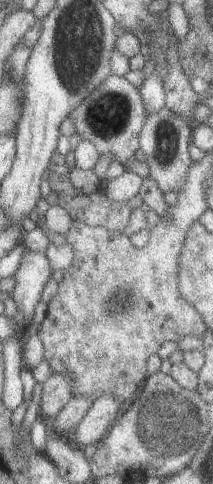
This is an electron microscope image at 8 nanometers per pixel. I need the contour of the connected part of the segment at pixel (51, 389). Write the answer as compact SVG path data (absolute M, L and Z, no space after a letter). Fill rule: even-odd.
M51 373L42 383L41 396L39 400L38 416L45 421L54 417L61 407L72 397L71 377Z

